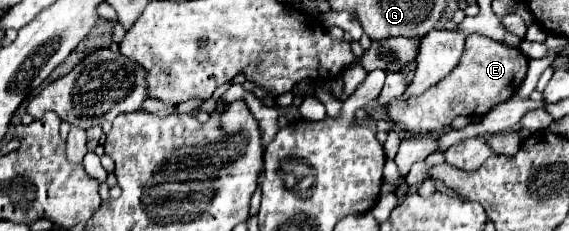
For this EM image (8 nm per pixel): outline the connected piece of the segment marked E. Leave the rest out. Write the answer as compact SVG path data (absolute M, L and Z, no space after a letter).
M473 33L465 41L465 51L457 69L453 69L437 85L429 87L419 97L397 99L385 105L387 117L405 133L423 135L443 131L451 125L457 115L485 115L495 105L507 101L517 93L517 87L523 83L527 73L527 57L517 47L507 47L491 37Z

